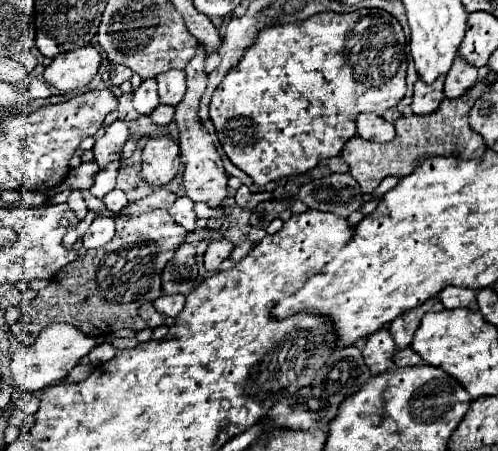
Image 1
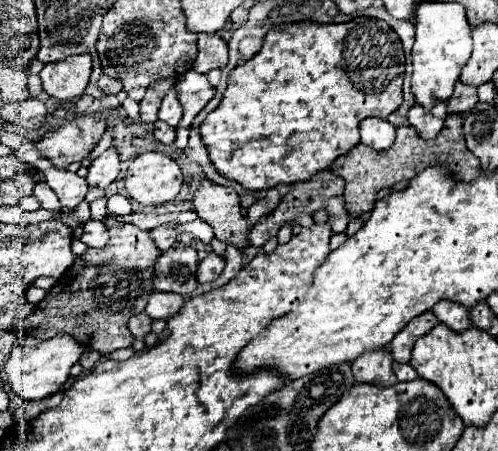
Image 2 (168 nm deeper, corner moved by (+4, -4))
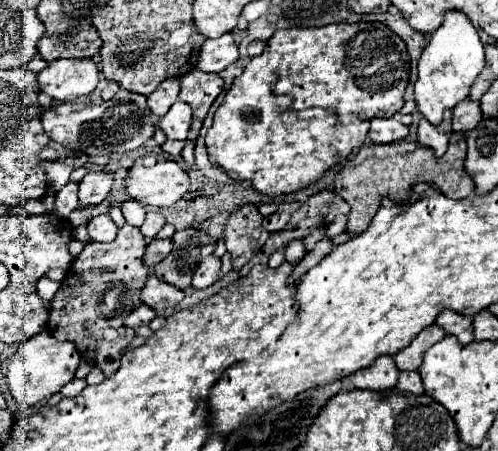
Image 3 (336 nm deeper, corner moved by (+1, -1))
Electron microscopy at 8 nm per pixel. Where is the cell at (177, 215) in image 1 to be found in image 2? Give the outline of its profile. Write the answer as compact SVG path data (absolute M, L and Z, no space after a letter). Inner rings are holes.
M166 223L166 225L156 227L150 235L152 235L152 241L156 243L156 247L160 251L166 251L176 241L176 227L172 223Z

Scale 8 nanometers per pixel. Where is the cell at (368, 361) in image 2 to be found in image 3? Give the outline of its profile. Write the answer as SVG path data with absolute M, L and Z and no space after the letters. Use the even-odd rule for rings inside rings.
M379 356L379 360L375 360L375 364L371 364L371 368L361 368L359 372L355 372L351 376L351 382L355 384L355 388L361 390L389 390L397 384L397 376L399 376L399 368L395 366L391 356Z

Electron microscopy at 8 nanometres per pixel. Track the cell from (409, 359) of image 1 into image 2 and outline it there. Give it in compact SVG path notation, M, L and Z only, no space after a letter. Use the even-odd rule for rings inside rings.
M394 363L394 373L398 381L412 381L418 377L418 373L410 365L402 365L402 363Z

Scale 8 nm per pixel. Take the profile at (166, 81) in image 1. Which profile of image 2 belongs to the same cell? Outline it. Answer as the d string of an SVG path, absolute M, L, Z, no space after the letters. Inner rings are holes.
M172 89L164 101L162 101L162 107L160 107L160 113L158 113L158 119L168 123L170 127L178 127L178 121L182 119L182 107L180 107L180 101L176 99L176 89Z

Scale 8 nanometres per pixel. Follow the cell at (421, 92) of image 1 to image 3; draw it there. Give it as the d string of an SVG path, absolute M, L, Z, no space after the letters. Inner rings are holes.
M451 110L447 114L443 114L443 122L441 124L431 124L427 120L419 122L419 130L417 130L417 140L421 146L429 146L435 150L435 156L443 156L447 150L447 142L451 136Z

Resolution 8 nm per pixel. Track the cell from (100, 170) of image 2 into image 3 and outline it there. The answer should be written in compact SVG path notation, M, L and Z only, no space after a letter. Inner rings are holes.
M89 172L81 184L79 184L79 204L89 206L89 204L101 204L113 184L113 174L111 172Z

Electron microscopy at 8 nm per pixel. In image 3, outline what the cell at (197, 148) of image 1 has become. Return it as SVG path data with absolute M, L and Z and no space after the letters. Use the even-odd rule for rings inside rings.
M253 204L237 206L223 228L223 240L227 244L227 252L233 258L233 268L241 268L251 260L251 256L263 246L267 240L267 230L259 228L263 216L257 212Z

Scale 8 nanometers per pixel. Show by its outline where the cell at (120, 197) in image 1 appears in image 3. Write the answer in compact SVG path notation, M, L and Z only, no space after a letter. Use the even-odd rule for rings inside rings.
M125 200L121 204L121 210L123 210L123 216L125 216L125 220L129 224L133 224L133 226L141 226L143 224L143 220L145 220L145 208L139 202Z

